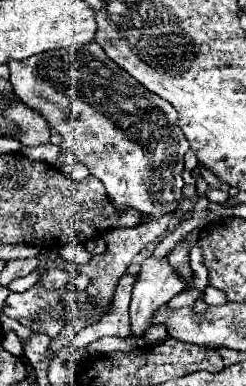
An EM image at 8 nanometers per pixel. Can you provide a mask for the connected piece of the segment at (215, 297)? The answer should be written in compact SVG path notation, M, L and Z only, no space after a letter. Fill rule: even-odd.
M208 285L206 289L204 289L204 301L208 301L208 305L226 305L226 303L230 303L228 299L226 299L226 295L224 293L220 293L218 289L214 289L212 285Z

